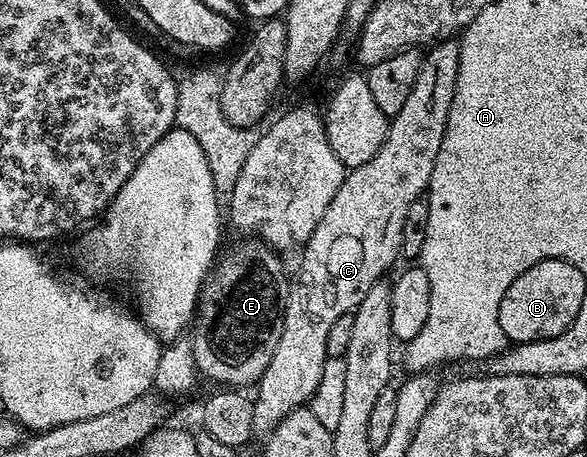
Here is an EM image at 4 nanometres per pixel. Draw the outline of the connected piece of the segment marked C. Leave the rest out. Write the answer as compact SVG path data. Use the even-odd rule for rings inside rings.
M455 39L437 43L423 55L417 81L413 81L413 90L409 92L401 113L390 116L385 145L377 149L377 157L373 157L373 161L365 161L365 165L352 167L344 174L341 189L337 189L329 209L325 209L325 217L321 217L317 229L313 229L309 241L302 248L299 299L303 302L304 313L308 315L307 327L299 323L291 324L291 321L283 324L281 341L277 341L277 349L258 381L259 392L253 395L253 429L256 433L269 433L290 411L310 404L321 381L322 367L329 358L326 349L329 329L333 328L337 317L354 312L355 307L365 301L365 293L369 293L369 289L373 289L373 285L386 276L383 274L394 265L395 258L400 258L403 249L401 233L405 233L405 217L409 214L409 205L424 198L431 185L433 165L437 165L437 153L441 153L441 141L445 137L445 125L449 121L449 109L457 89L458 68L459 43Z

